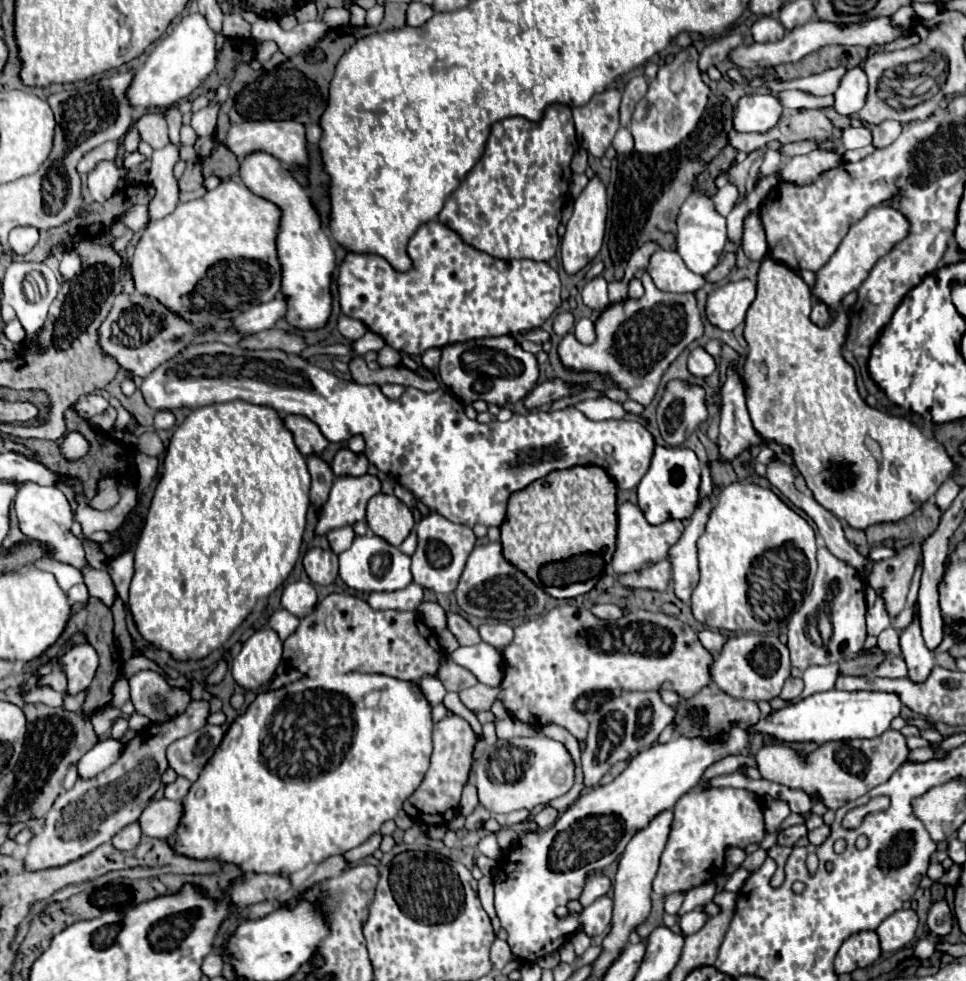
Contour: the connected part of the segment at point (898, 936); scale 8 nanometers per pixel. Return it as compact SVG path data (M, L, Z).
M897 910L889 918L885 918L875 930L881 942L883 952L893 952L903 948L915 938L917 930L917 914L915 910Z

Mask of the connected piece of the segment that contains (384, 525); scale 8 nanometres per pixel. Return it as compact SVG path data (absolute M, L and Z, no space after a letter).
M377 494L367 504L367 524L379 538L399 546L413 530L411 510L395 496Z

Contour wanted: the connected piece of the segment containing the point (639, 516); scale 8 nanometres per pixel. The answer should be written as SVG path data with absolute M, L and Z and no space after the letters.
M623 502L617 508L617 550L613 554L611 566L617 574L625 574L625 572L635 572L635 570L643 570L663 558L667 558L667 550L669 546L673 546L681 532L683 532L683 524L681 520L667 520L659 526L651 526L647 524L643 510L637 504L631 502Z

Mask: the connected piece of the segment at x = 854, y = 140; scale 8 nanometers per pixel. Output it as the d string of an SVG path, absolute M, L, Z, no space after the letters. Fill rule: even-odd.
M845 128L843 130L843 136L841 136L841 142L843 142L843 148L845 150L857 150L857 148L865 148L871 144L871 130L869 128Z

